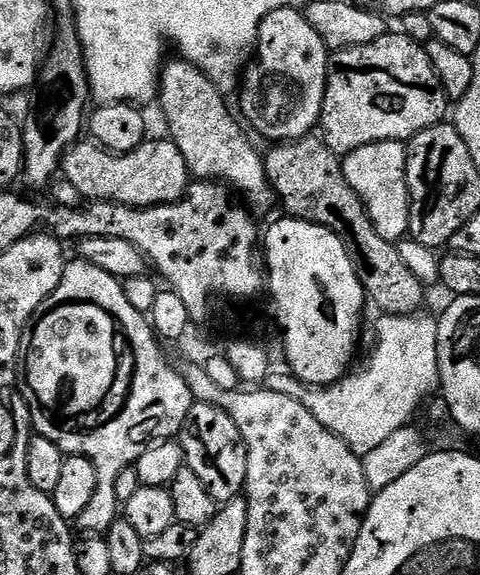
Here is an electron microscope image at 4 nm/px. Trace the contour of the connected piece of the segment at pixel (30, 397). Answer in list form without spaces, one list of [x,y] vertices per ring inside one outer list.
[[[82,260],[68,261],[64,265],[61,284],[57,284],[57,288],[53,288],[53,292],[49,296],[45,296],[41,308],[37,308],[34,318],[31,319],[31,325],[23,334],[23,354],[25,357],[21,362],[21,385],[25,400],[31,409],[31,424],[34,433],[40,438],[53,440],[53,444],[57,444],[57,448],[61,448],[64,455],[79,454],[83,458],[88,458],[93,464],[93,468],[97,468],[97,492],[93,492],[85,512],[81,512],[81,516],[77,520],[78,529],[79,526],[81,528],[80,531],[88,534],[106,535],[107,529],[115,523],[116,518],[121,514],[121,503],[117,500],[117,476],[121,472],[125,472],[125,468],[134,466],[135,461],[141,456],[145,456],[145,452],[151,446],[157,446],[161,442],[174,439],[185,424],[185,416],[189,416],[189,408],[193,401],[191,389],[187,381],[183,379],[182,373],[178,369],[174,370],[163,359],[162,348],[164,349],[148,315],[137,312],[137,308],[133,308],[133,304],[129,304],[123,291],[122,281],[109,276],[109,272],[101,272],[101,268],[97,268],[97,264],[89,264]]]

